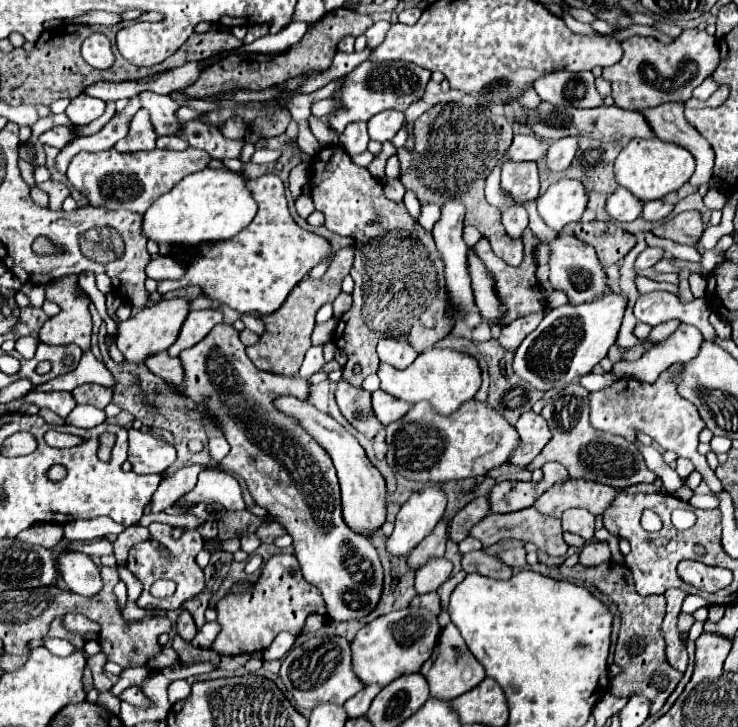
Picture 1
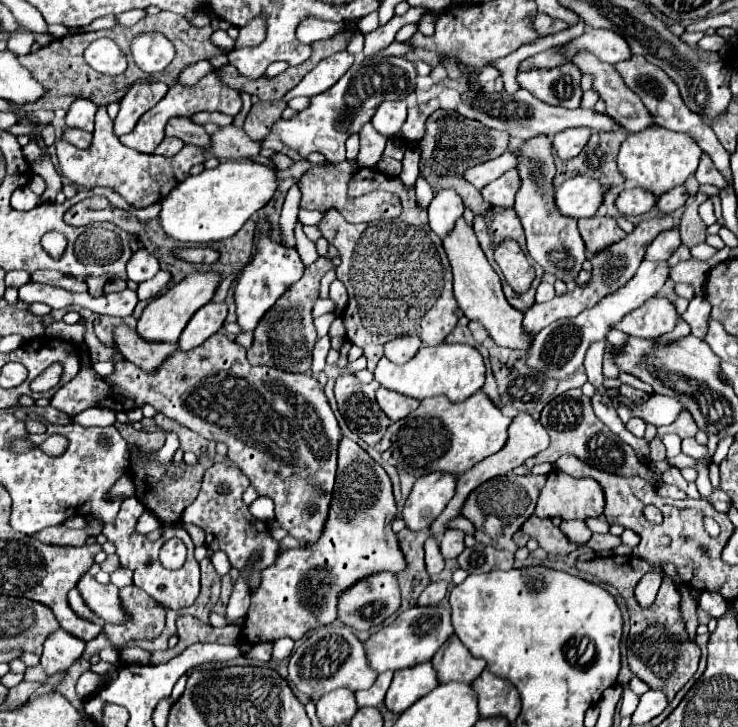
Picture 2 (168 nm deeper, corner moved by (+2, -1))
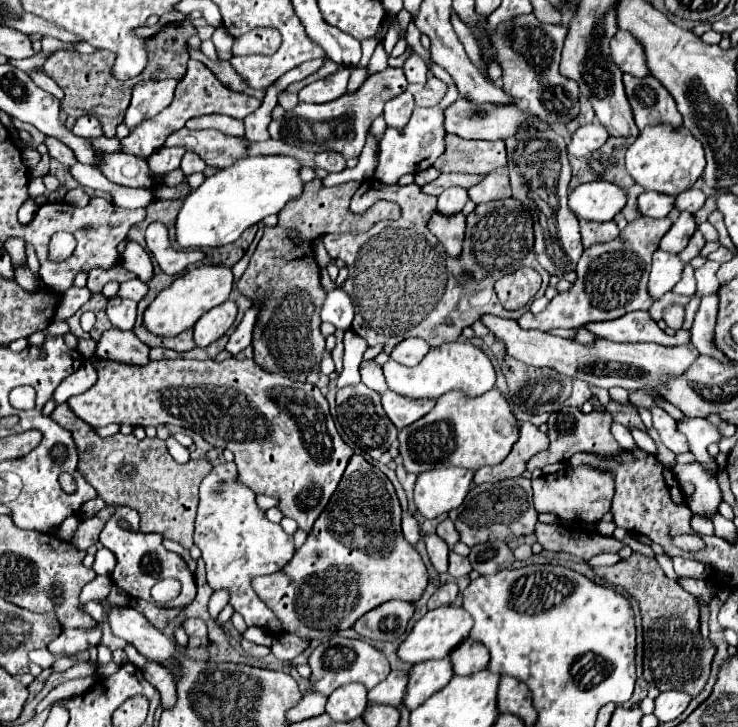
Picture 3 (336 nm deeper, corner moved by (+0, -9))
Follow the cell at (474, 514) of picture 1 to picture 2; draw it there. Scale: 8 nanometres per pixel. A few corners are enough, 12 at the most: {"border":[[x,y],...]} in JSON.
{"border":[[447,530],[441,540],[441,554],[457,558],[463,552],[463,534]]}

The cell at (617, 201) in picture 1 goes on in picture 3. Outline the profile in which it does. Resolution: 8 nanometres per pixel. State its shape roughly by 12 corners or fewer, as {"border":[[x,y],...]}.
{"border":[[643,192],[637,210],[649,218],[665,218],[673,198],[659,192]]}

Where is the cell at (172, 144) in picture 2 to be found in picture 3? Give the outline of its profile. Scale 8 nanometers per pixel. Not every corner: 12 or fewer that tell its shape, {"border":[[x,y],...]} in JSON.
{"border":[[161,148],[149,156],[151,172],[179,168],[185,148]]}

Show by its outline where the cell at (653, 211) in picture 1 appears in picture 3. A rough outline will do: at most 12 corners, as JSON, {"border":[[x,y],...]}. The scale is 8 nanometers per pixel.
{"border":[[697,188],[675,198],[675,210],[695,214],[705,196]]}

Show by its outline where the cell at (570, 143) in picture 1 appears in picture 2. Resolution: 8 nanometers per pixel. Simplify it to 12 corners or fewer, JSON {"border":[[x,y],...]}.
{"border":[[587,128],[555,134],[559,158],[575,158],[589,142]]}

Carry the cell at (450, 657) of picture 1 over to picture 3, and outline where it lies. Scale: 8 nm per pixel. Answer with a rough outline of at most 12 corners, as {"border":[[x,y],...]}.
{"border":[[463,640],[451,654],[453,674],[471,676],[489,666],[489,650]]}

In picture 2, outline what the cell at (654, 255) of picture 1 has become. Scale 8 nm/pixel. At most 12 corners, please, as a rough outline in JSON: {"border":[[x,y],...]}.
{"border":[[679,224],[661,232],[645,260],[669,260],[681,246]]}

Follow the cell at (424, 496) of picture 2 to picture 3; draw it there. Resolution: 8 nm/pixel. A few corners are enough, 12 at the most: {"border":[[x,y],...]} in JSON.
{"border":[[473,470],[419,474],[419,516],[433,520],[461,506]]}

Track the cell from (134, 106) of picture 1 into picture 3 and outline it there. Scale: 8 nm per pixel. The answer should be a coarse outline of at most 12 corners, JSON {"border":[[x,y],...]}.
{"border":[[149,80],[133,88],[123,124],[133,130],[173,100],[177,80]]}

